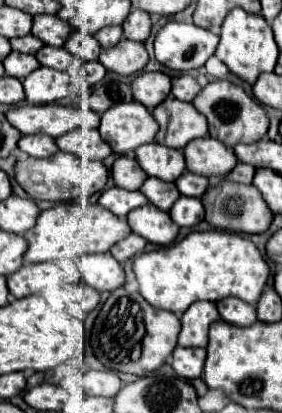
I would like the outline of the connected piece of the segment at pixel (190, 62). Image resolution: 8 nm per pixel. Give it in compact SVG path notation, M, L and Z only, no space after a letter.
M185 22L165 24L155 38L155 58L173 70L201 68L213 56L219 36L211 30Z

